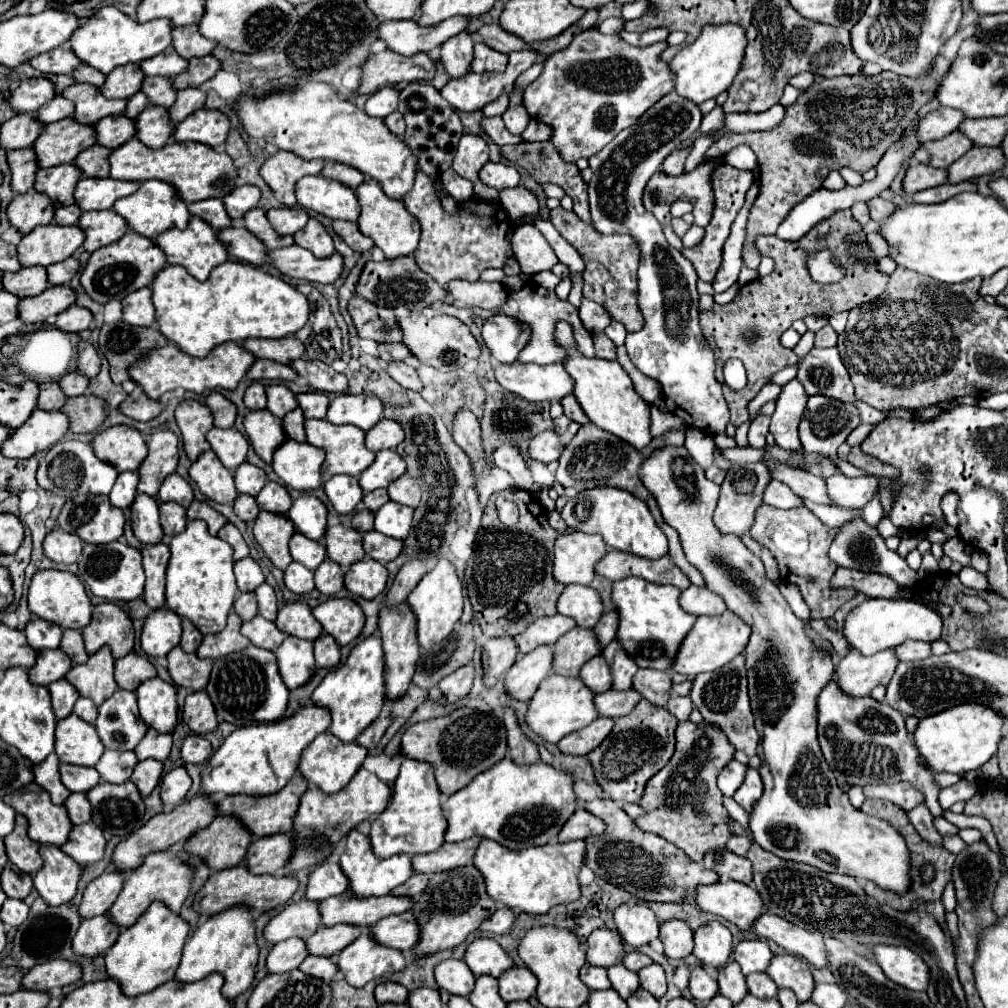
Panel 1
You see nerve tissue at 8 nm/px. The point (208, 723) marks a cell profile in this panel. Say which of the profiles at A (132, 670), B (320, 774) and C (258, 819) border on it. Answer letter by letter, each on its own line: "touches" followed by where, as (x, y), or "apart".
A: apart
B: apart
C: apart

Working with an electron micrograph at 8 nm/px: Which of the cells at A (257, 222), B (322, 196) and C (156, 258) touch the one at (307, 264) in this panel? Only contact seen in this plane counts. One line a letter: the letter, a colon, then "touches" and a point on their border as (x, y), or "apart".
A: touches (280, 247)
B: apart
C: apart

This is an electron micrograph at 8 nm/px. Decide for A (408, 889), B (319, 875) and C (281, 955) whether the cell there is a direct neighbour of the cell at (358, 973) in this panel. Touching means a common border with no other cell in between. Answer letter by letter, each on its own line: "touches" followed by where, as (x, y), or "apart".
A: apart
B: apart
C: apart

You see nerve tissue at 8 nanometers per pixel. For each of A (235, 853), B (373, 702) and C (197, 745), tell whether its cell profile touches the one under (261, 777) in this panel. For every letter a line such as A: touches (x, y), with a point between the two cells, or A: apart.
A: apart
B: touches (324, 709)
C: touches (207, 759)

